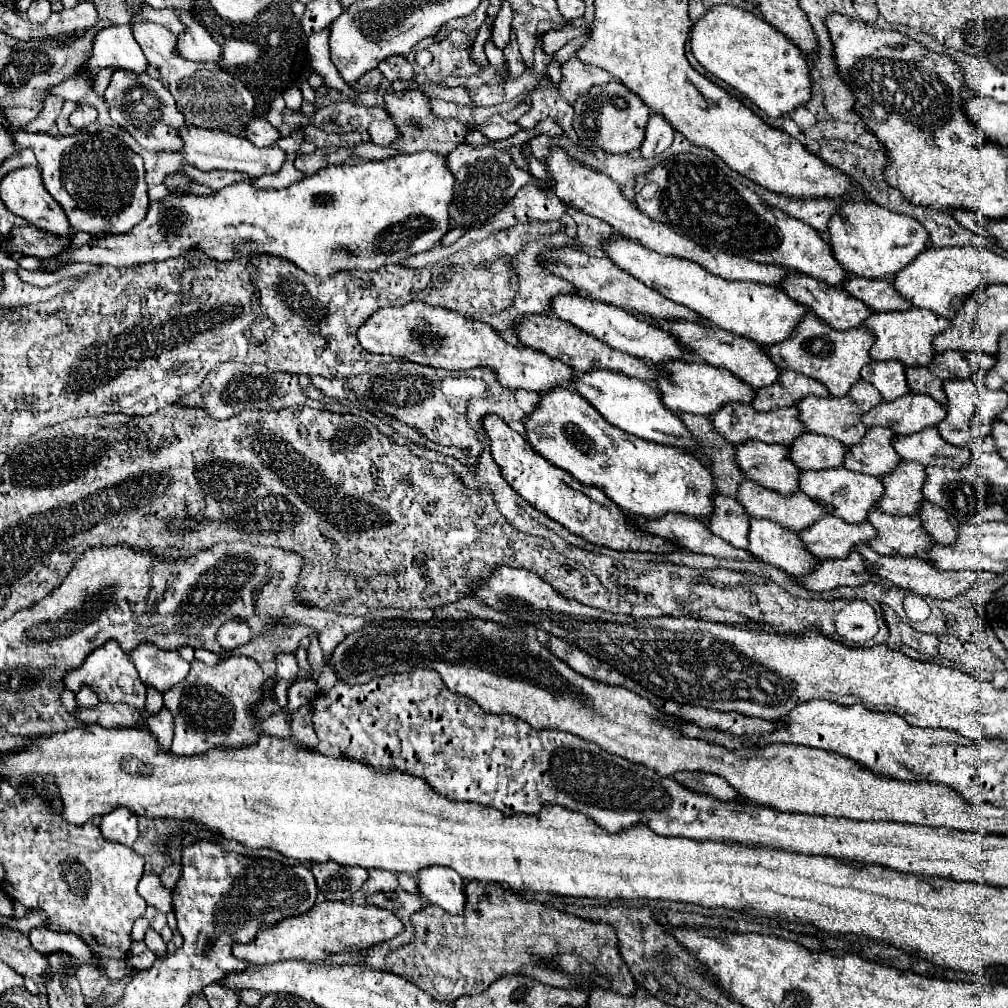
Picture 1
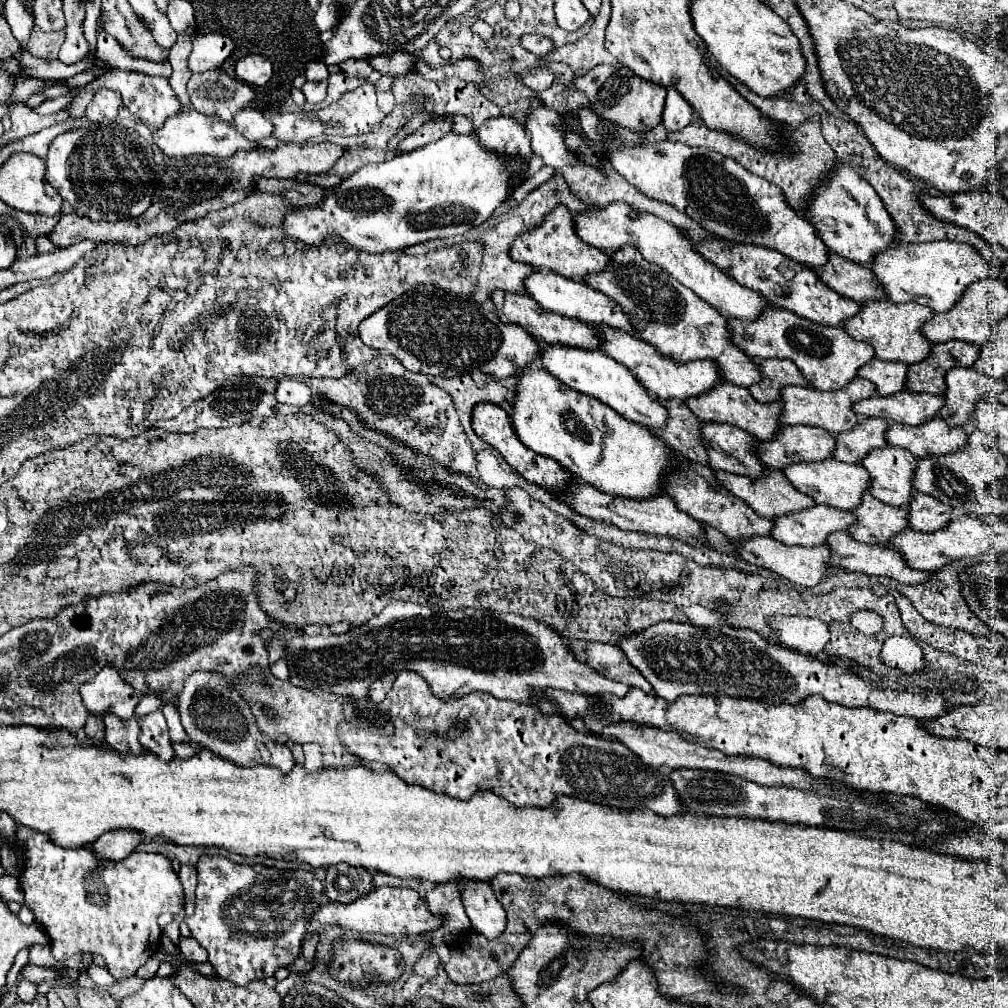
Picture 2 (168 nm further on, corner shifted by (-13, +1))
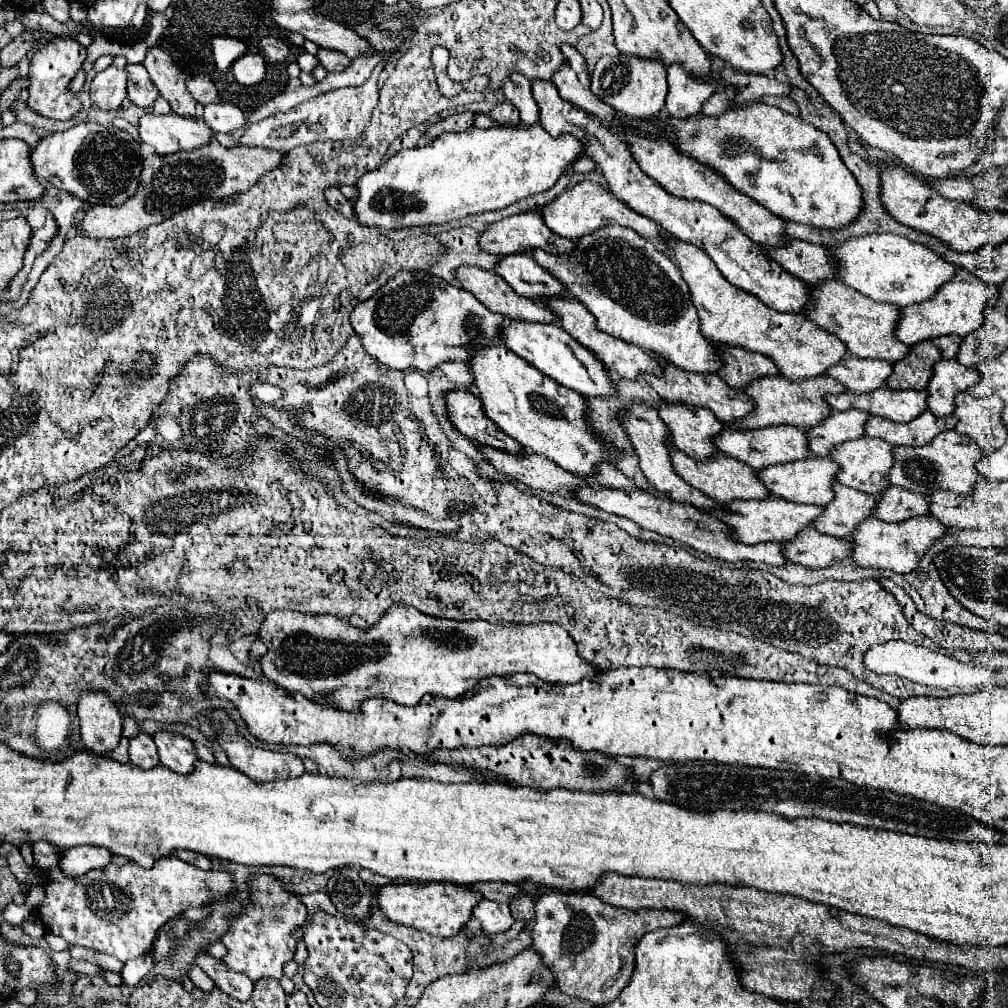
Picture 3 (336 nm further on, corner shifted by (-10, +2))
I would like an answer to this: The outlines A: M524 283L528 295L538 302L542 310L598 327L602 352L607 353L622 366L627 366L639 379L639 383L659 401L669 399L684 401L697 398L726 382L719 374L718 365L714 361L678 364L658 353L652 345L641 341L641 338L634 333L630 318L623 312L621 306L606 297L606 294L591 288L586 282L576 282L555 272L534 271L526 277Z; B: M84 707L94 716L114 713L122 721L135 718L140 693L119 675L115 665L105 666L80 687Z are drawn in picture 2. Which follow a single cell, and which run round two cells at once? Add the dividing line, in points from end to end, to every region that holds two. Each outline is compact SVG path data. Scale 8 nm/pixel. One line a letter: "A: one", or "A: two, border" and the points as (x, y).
A: two, border (598, 327), (607, 325), (634, 334)
B: one

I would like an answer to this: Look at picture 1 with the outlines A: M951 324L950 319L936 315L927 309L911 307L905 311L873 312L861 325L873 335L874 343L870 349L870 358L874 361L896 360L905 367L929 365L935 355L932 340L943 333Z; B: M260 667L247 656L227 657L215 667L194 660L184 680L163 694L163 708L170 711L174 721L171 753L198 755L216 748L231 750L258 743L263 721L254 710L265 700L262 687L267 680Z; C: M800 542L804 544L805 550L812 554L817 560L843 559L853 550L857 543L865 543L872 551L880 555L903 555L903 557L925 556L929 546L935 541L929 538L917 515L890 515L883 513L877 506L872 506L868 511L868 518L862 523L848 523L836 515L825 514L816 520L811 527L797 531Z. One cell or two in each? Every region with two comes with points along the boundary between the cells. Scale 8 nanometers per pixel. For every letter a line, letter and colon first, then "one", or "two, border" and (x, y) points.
A: one
B: one
C: two, border (867, 519), (867, 522), (876, 533), (867, 544)

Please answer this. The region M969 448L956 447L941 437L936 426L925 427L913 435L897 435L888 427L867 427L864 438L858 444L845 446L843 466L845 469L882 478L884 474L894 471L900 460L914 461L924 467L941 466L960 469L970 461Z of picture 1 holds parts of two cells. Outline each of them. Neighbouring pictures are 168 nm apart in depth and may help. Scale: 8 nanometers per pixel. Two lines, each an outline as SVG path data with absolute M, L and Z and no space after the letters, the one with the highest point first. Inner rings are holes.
M867 427L860 443L845 446L844 468L877 478L894 471L901 457L892 447L892 437L895 433L888 427Z
M936 426L925 427L913 435L895 434L891 444L901 460L914 461L924 467L936 465L960 469L970 461L969 448L948 443Z

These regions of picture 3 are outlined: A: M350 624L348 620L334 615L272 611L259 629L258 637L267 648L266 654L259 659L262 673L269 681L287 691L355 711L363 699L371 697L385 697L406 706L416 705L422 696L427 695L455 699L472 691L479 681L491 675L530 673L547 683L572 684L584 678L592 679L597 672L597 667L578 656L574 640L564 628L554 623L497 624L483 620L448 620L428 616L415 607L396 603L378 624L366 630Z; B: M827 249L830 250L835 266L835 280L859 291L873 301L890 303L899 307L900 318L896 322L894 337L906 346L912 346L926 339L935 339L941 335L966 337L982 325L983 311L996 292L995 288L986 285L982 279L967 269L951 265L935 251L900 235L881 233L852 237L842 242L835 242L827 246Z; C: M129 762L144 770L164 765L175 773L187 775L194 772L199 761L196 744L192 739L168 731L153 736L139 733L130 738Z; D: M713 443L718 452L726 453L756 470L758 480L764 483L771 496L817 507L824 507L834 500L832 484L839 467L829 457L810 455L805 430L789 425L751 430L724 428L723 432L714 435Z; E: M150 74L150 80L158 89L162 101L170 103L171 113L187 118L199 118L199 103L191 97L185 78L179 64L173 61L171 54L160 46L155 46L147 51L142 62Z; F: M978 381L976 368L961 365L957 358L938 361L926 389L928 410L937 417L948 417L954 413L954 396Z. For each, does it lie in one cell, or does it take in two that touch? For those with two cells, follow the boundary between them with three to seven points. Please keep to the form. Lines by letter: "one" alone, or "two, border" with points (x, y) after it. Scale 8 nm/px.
A: one
B: two, border (958, 268), (931, 298), (899, 308)
C: two, border (153, 736), (156, 750), (160, 764)
D: two, border (810, 456), (793, 461), (770, 464), (757, 471)
E: one
F: one

